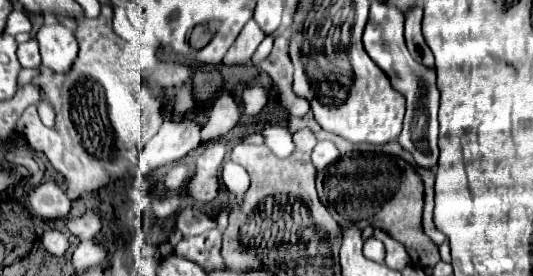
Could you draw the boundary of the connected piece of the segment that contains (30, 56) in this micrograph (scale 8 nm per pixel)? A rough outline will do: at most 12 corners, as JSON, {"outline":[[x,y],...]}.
{"outline":[[30,39],[18,45],[22,67],[42,65],[38,41]]}

